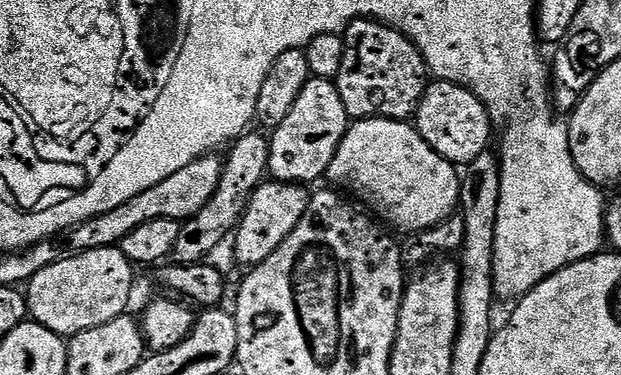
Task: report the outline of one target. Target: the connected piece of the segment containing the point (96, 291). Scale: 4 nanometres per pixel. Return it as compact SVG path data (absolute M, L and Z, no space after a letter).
M119 247L99 248L89 252L77 252L65 255L65 260L53 259L50 266L38 270L34 278L26 285L26 299L31 319L37 324L46 326L59 336L71 338L79 332L102 326L114 318L125 315L128 299L132 296L132 271L134 265L122 253Z

